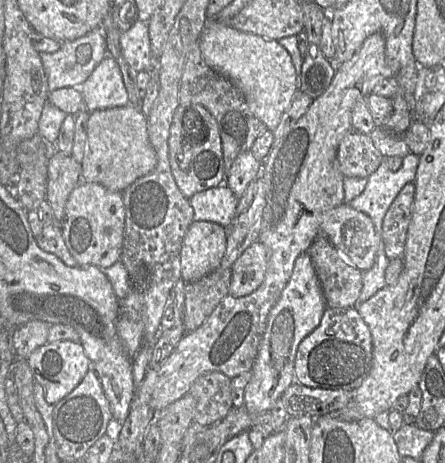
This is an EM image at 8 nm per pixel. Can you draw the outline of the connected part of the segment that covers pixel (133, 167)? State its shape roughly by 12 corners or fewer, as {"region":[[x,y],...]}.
{"region":[[140,105],[91,112],[81,180],[123,192],[157,156]]}

